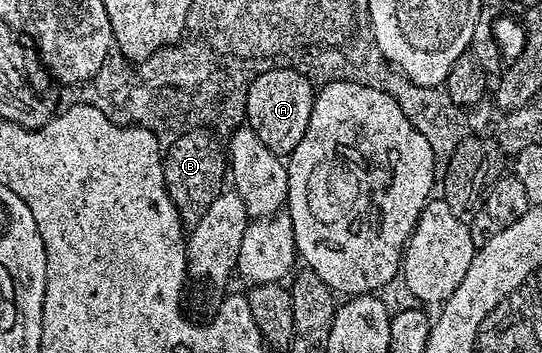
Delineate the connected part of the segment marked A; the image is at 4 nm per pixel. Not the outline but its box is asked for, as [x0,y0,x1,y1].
[245,70,315,158]

